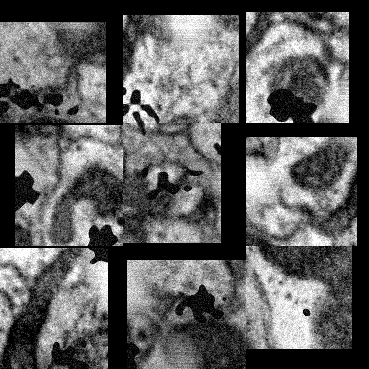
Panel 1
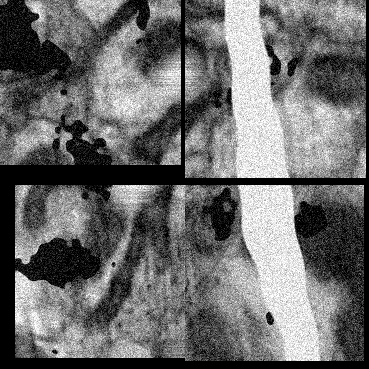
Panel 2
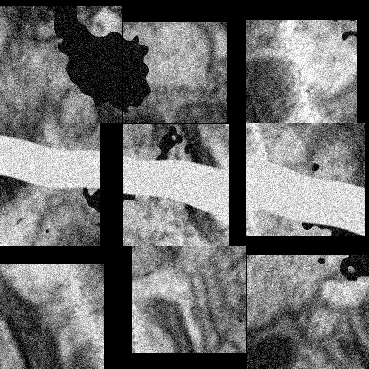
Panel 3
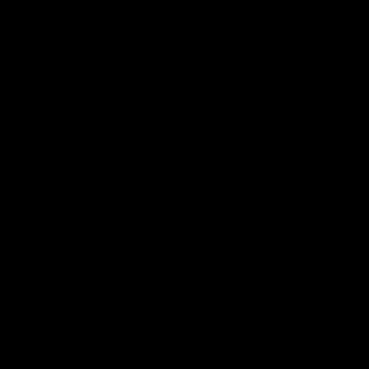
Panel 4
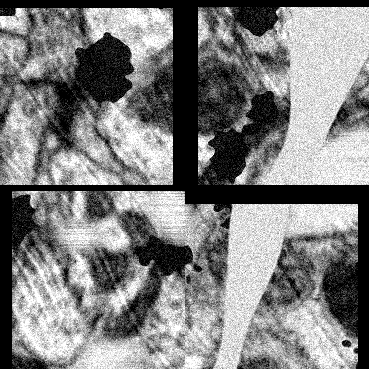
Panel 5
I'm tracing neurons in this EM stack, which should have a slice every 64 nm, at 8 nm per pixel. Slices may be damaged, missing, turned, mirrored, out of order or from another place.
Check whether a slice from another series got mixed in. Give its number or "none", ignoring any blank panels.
none

